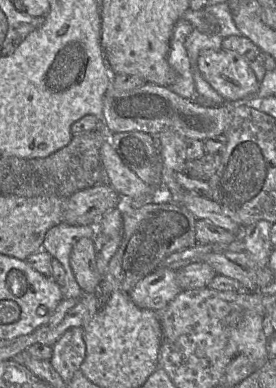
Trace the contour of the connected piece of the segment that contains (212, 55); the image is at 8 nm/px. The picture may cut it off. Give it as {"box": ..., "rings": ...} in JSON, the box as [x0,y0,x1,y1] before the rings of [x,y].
{"box":[197,49,259,101],"rings":[[[206,49],[197,63],[204,80],[226,101],[247,98],[259,89],[250,62],[235,51]]]}

